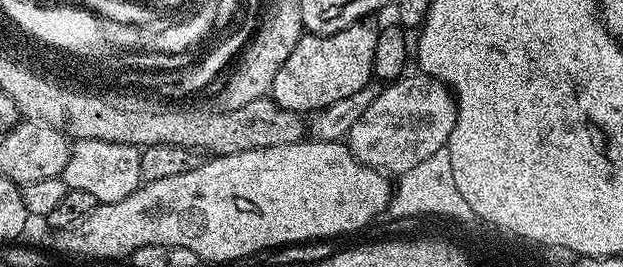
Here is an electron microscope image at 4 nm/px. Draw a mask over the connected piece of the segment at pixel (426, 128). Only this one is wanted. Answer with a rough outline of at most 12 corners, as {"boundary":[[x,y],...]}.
{"boundary":[[433,76],[386,83],[348,132],[400,174],[448,145],[457,102]]}

